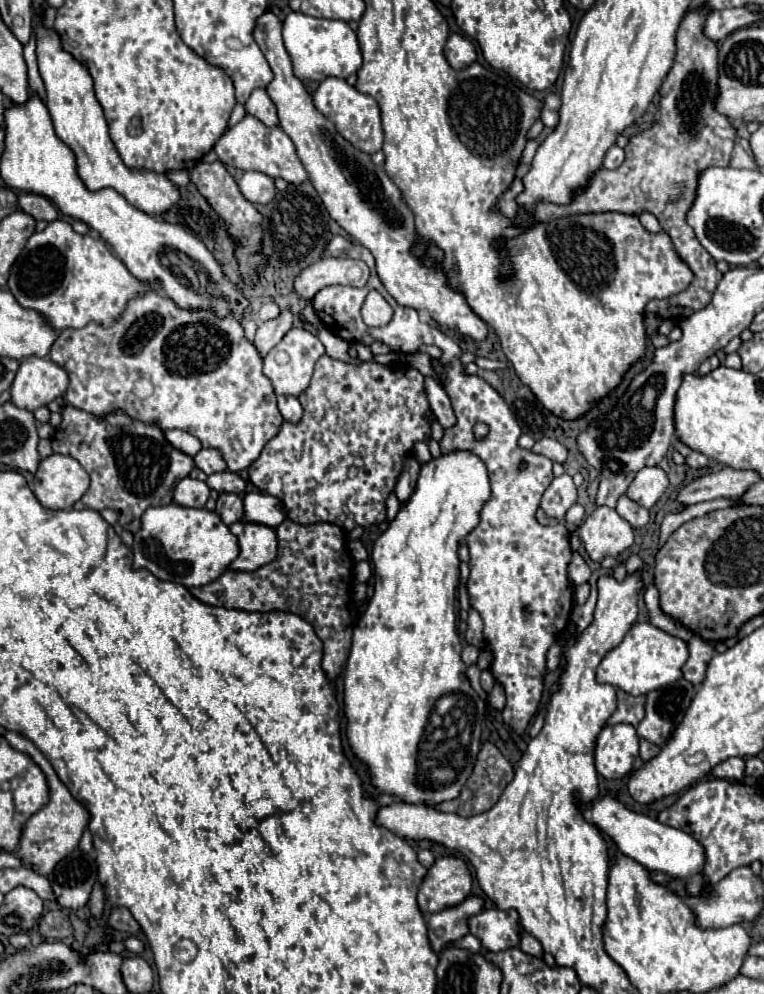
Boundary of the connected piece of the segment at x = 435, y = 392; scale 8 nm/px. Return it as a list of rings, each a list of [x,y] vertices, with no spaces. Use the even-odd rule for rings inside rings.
[[[431,377],[425,379],[425,389],[427,389],[427,397],[429,397],[429,405],[437,417],[437,421],[441,423],[443,429],[449,429],[455,425],[455,413],[449,401],[449,395],[445,393],[445,389]]]

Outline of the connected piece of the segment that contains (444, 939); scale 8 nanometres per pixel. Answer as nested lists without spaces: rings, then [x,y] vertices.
[[[471,895],[463,903],[437,911],[429,917],[427,927],[429,927],[429,941],[435,951],[441,951],[445,943],[457,941],[469,933],[469,917],[481,913],[485,907],[483,897]]]

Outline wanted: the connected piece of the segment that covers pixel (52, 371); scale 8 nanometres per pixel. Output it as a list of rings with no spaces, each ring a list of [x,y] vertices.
[[[27,357],[11,385],[11,401],[19,409],[35,411],[63,395],[67,385],[69,375],[61,365],[43,357]]]

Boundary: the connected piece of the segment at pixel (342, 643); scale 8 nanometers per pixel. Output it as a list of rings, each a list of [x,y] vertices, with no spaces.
[[[285,519],[277,527],[277,539],[279,553],[275,561],[259,567],[257,571],[227,569],[213,583],[193,587],[189,591],[207,605],[259,613],[285,611],[303,617],[323,641],[323,671],[327,679],[333,681],[345,667],[353,631],[353,609],[349,593],[353,561],[343,539],[343,529],[333,523],[299,525],[291,519]]]

